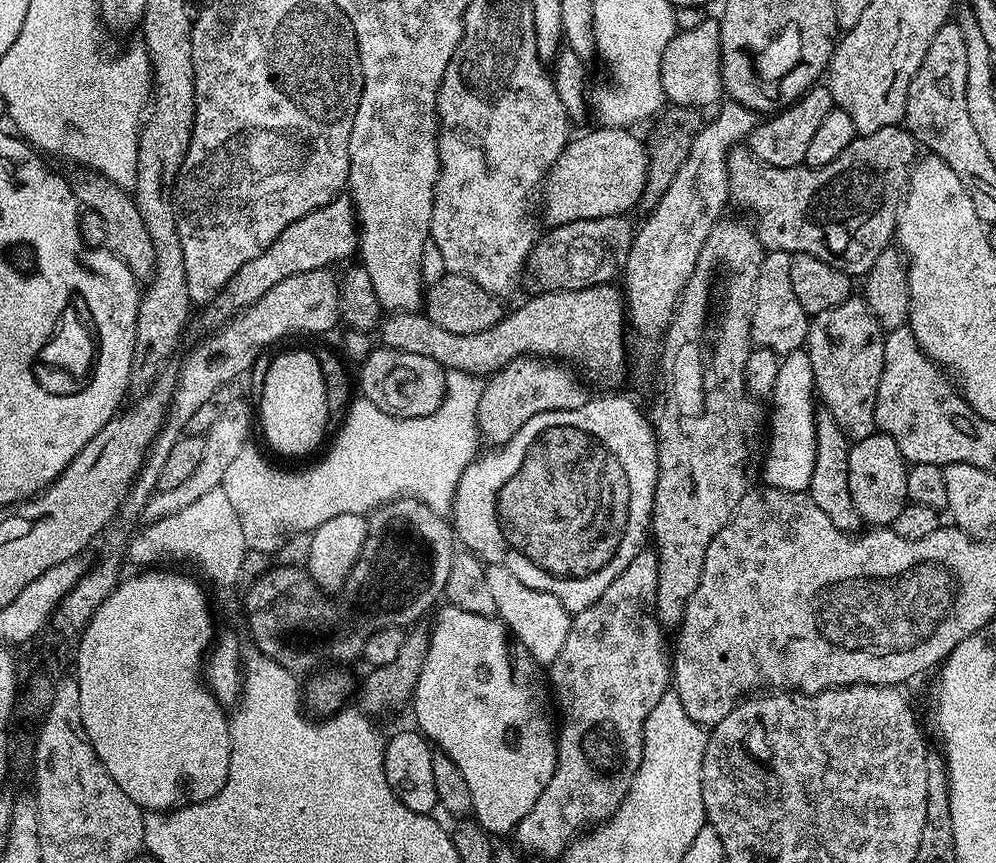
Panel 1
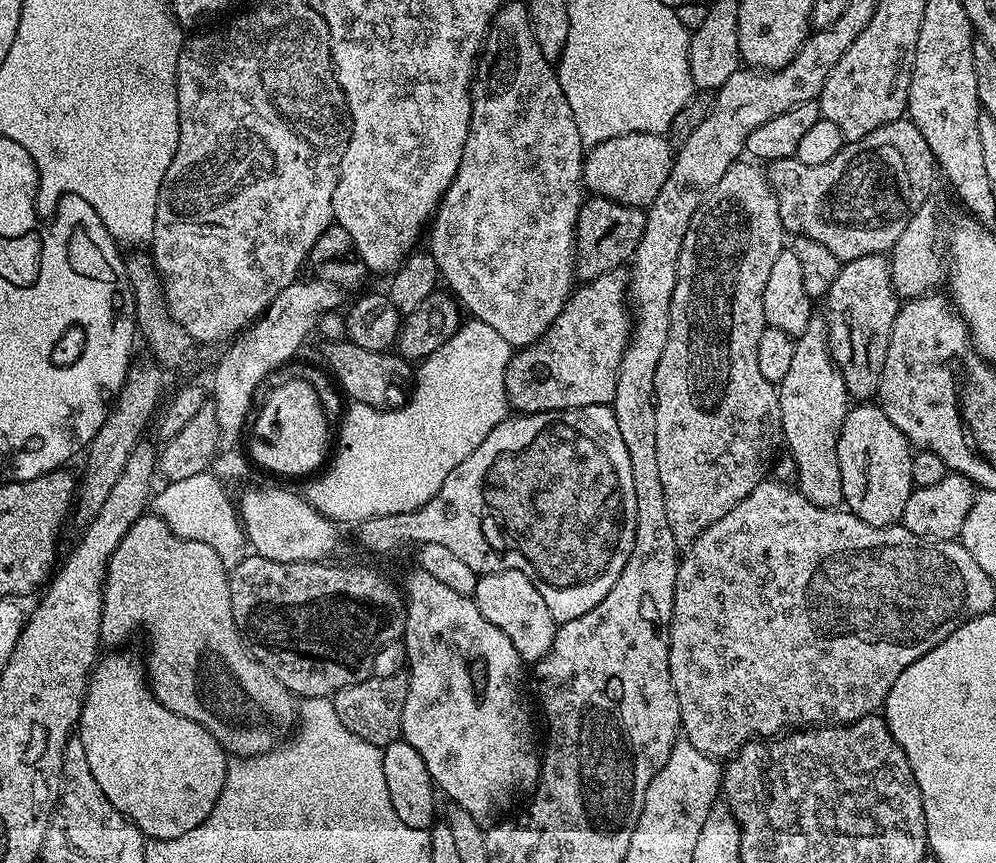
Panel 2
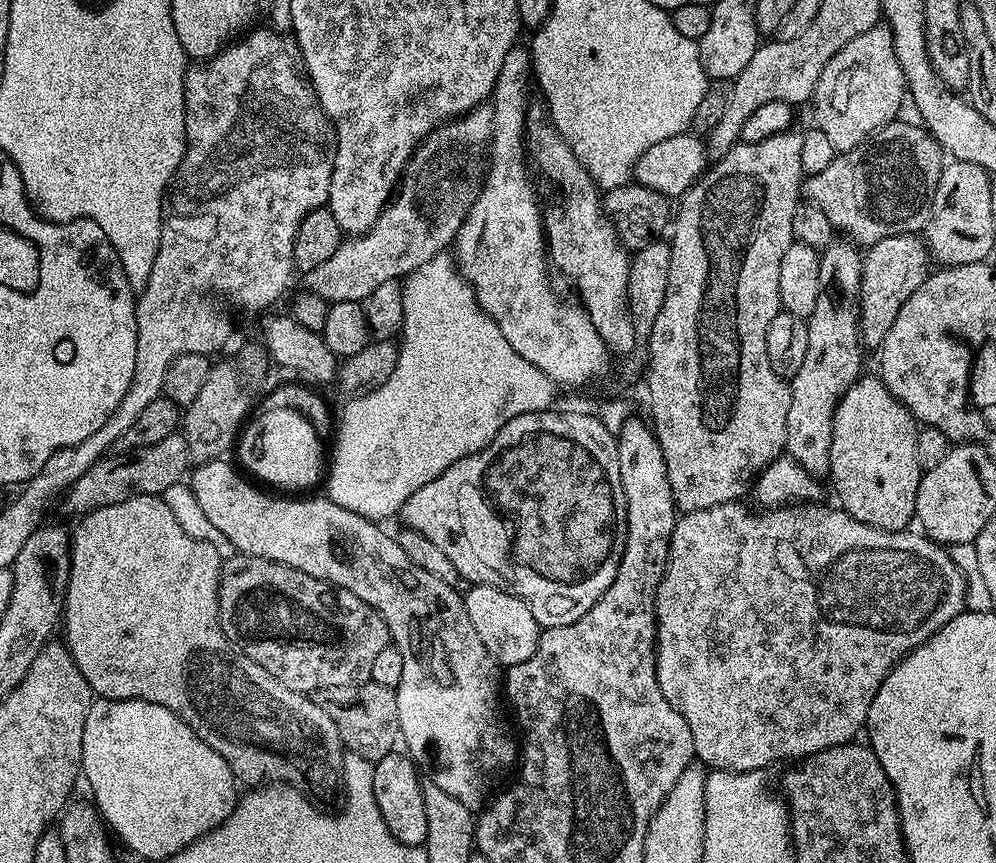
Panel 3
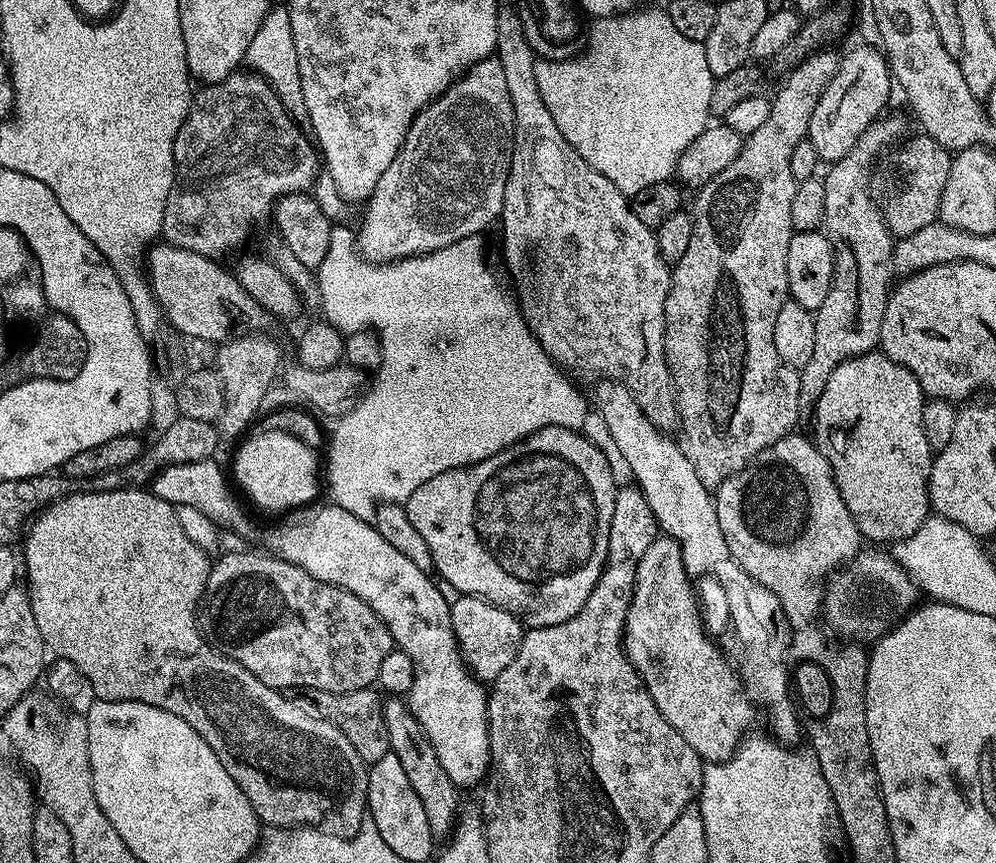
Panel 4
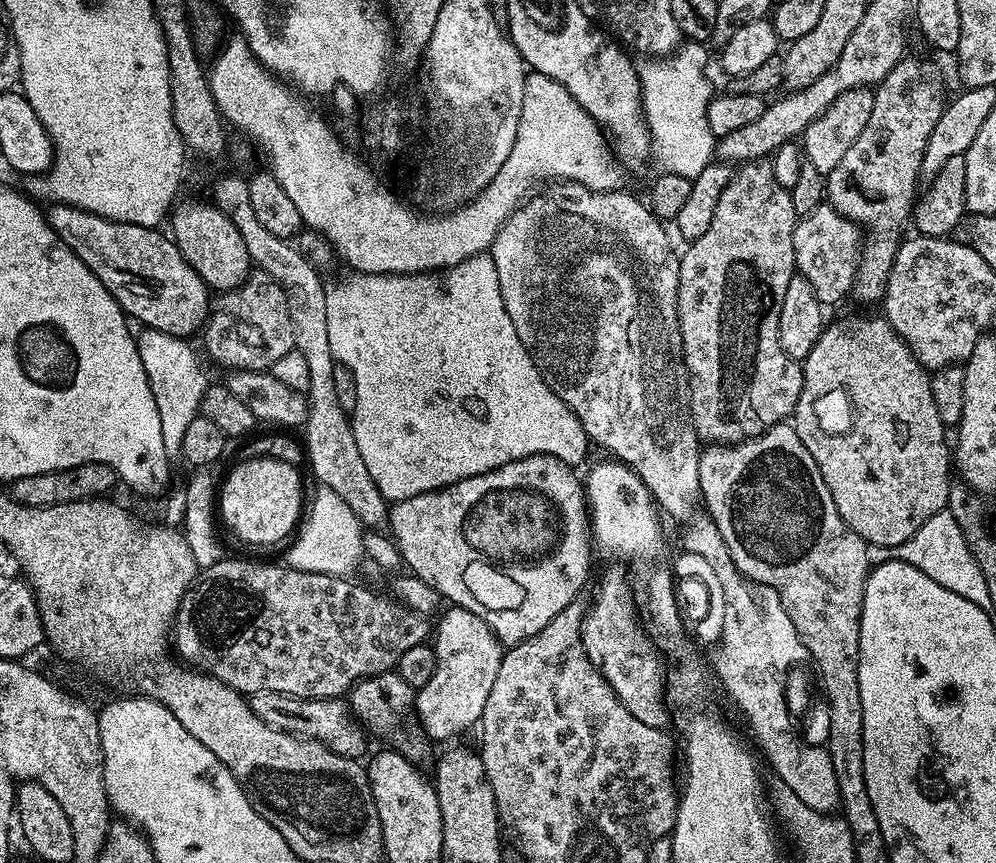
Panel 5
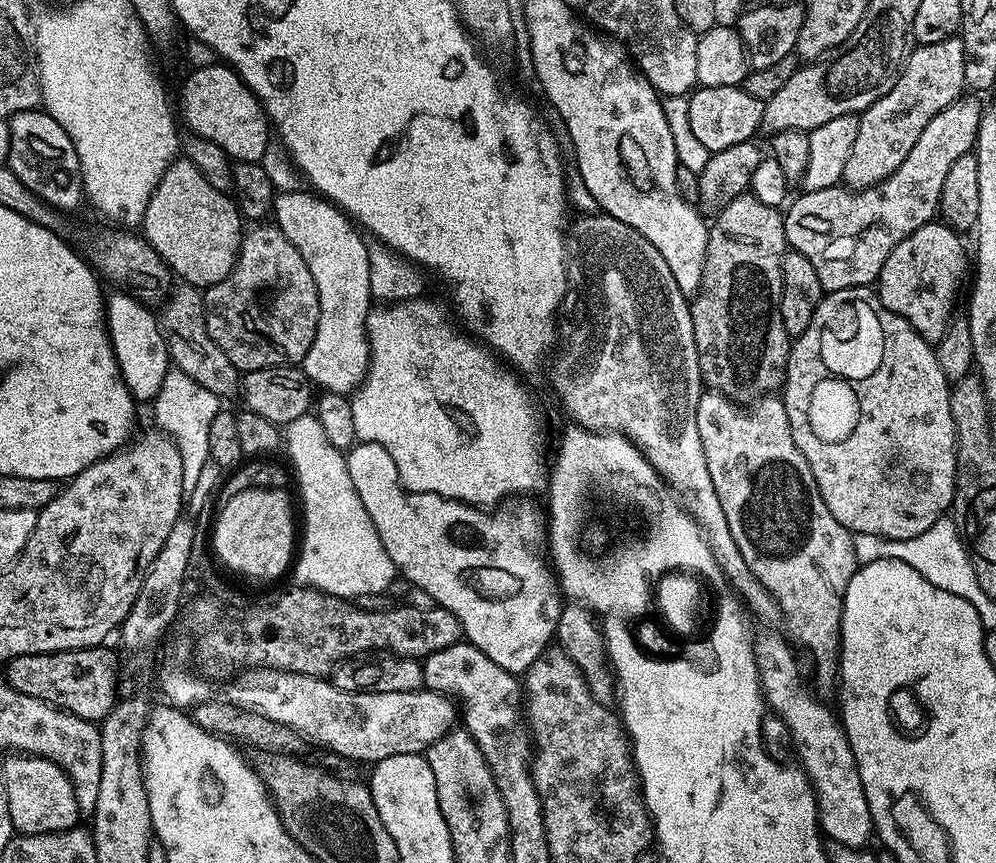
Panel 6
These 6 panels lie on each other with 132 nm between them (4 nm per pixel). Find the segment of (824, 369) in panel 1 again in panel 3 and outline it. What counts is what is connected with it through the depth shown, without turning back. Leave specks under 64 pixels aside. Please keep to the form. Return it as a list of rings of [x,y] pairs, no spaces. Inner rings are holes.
[[[907,232],[882,238],[882,242],[871,245],[863,253],[862,282],[860,283],[860,338],[865,349],[879,349],[884,343],[898,310],[922,286],[924,279],[930,275],[930,253],[928,245],[919,235]]]

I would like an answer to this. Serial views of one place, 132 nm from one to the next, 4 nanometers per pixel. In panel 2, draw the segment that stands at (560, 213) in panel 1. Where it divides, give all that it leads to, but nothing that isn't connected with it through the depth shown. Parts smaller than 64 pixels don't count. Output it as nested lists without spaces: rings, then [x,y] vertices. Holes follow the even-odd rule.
[[[631,132],[591,145],[584,158],[582,184],[592,196],[604,196],[631,207],[647,209],[658,198],[658,190],[670,178],[674,148],[667,135],[658,132]]]

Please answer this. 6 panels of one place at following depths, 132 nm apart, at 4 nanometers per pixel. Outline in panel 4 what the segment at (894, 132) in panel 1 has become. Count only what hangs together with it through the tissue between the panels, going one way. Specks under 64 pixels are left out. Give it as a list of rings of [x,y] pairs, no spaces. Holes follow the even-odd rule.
[[[919,134],[911,140],[905,139],[892,156],[892,169],[888,172],[888,193],[882,196],[884,220],[893,237],[909,236],[922,226],[937,223],[942,202],[942,190],[950,178],[953,153],[942,147],[934,138]]]

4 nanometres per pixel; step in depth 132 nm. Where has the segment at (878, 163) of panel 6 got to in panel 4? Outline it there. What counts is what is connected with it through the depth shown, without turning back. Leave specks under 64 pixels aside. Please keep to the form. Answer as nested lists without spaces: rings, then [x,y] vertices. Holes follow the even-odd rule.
[[[881,115],[864,131],[862,138],[843,158],[835,161],[828,173],[822,176],[826,186],[826,210],[822,231],[832,243],[834,249],[834,278],[830,282],[830,294],[826,294],[826,302],[815,312],[814,322],[814,355],[806,366],[799,369],[801,405],[811,405],[822,394],[822,386],[826,386],[826,378],[834,374],[834,370],[842,362],[852,356],[860,356],[863,352],[873,351],[879,345],[882,330],[882,314],[886,310],[886,302],[894,287],[894,269],[892,266],[892,250],[894,237],[888,223],[884,220],[881,205],[872,197],[868,187],[872,184],[872,163],[876,155],[883,150],[884,144],[895,145],[905,139],[904,120],[900,116]]]

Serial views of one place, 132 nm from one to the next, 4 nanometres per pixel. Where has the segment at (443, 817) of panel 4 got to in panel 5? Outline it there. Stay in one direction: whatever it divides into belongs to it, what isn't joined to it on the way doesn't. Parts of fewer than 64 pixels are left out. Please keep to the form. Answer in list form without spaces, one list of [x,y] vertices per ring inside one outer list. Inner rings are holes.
[[[393,670],[359,680],[352,687],[350,707],[361,723],[367,725],[369,729],[372,727],[378,735],[385,736],[392,743],[389,745],[395,751],[400,752],[410,763],[417,766],[425,766],[424,764],[428,763],[431,765],[434,760],[434,752],[432,756],[433,741],[424,735],[423,728],[410,715],[416,694],[417,689],[414,685],[406,682],[406,678],[402,678],[399,672]]]

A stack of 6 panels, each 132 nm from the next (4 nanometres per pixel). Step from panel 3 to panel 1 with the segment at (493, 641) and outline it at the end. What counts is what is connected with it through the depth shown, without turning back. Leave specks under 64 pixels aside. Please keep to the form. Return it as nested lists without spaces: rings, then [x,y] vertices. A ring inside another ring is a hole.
[[[488,564],[484,573],[488,589],[494,598],[496,616],[503,620],[520,644],[526,646],[537,665],[551,666],[554,658],[558,658],[558,650],[562,650],[566,642],[566,634],[570,634],[572,629],[572,616],[566,606],[562,606],[562,602],[554,598],[554,594],[526,586],[517,576],[510,574],[506,566]]]

